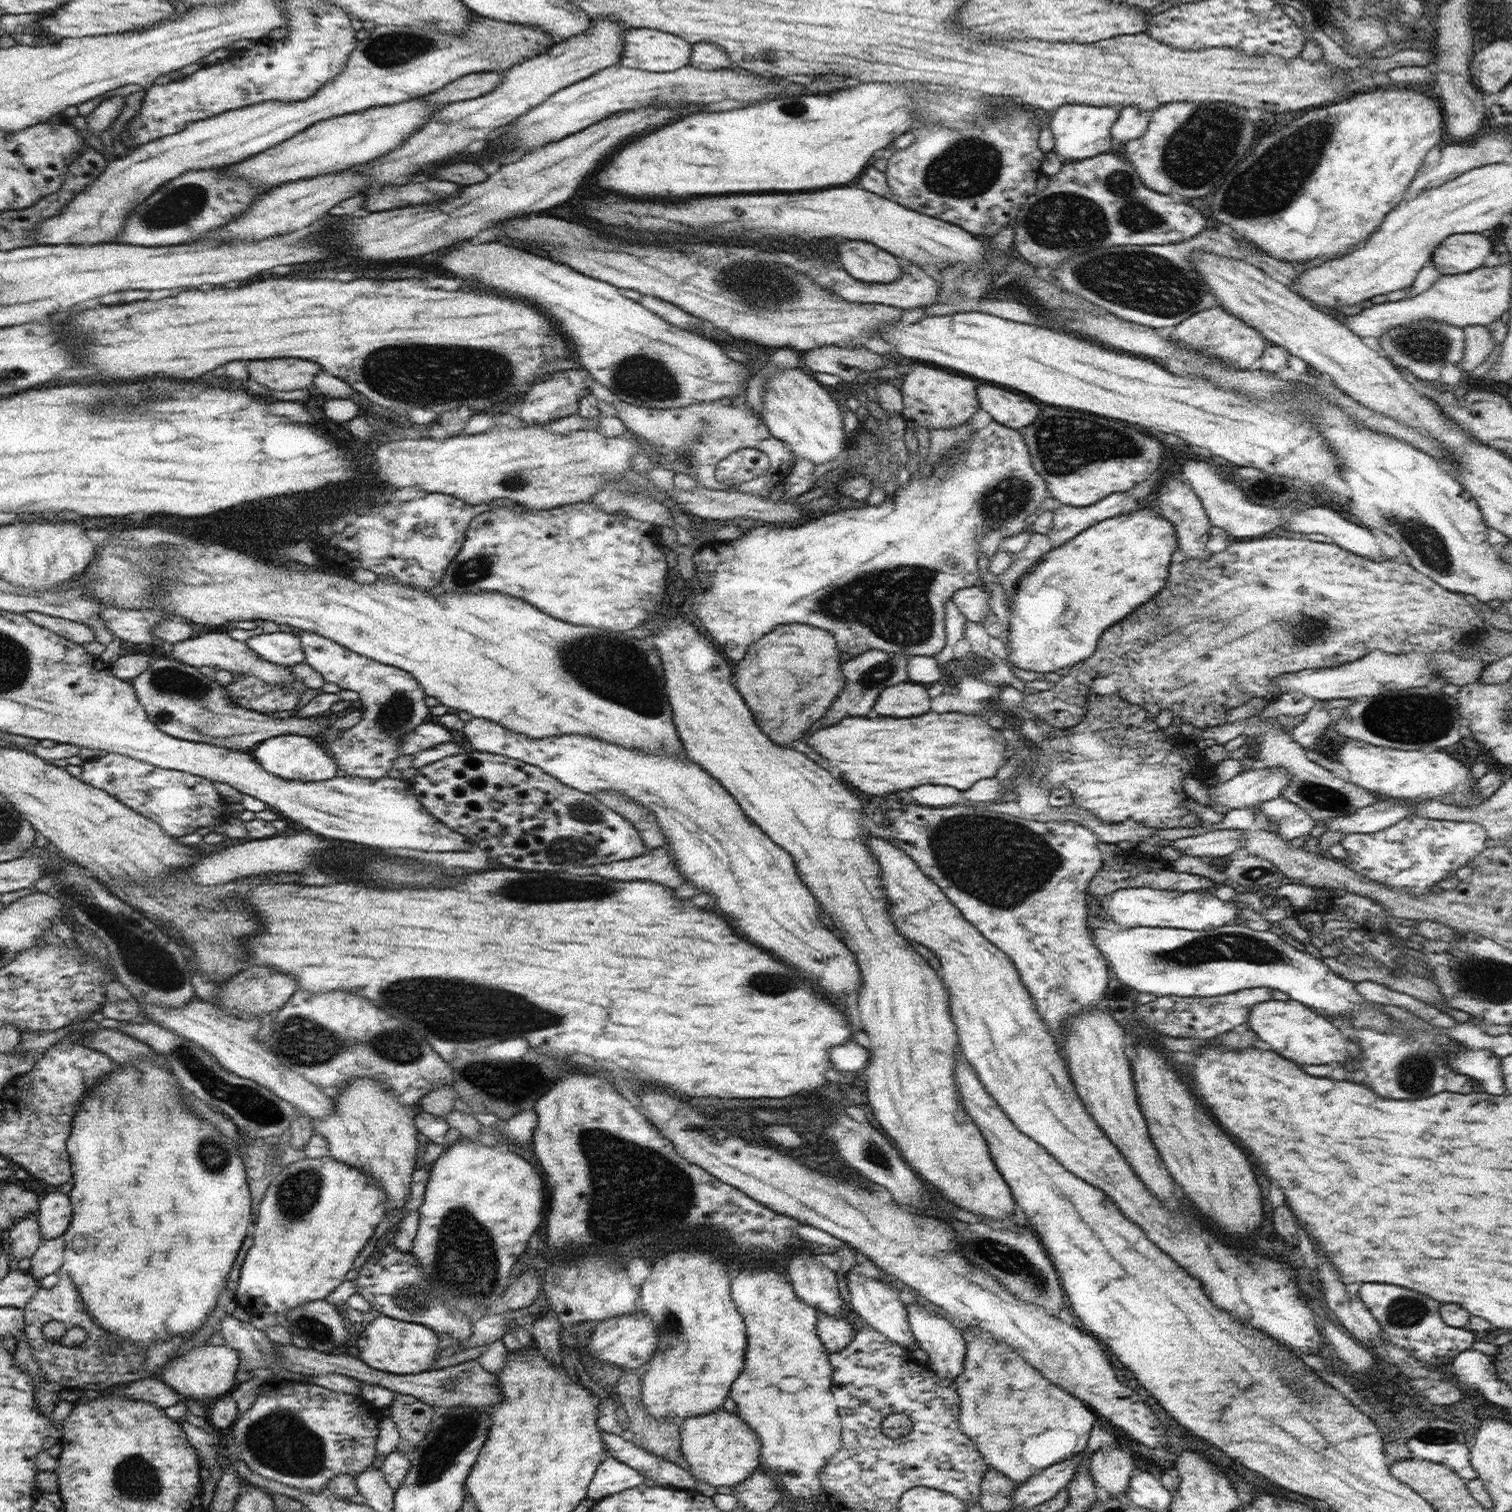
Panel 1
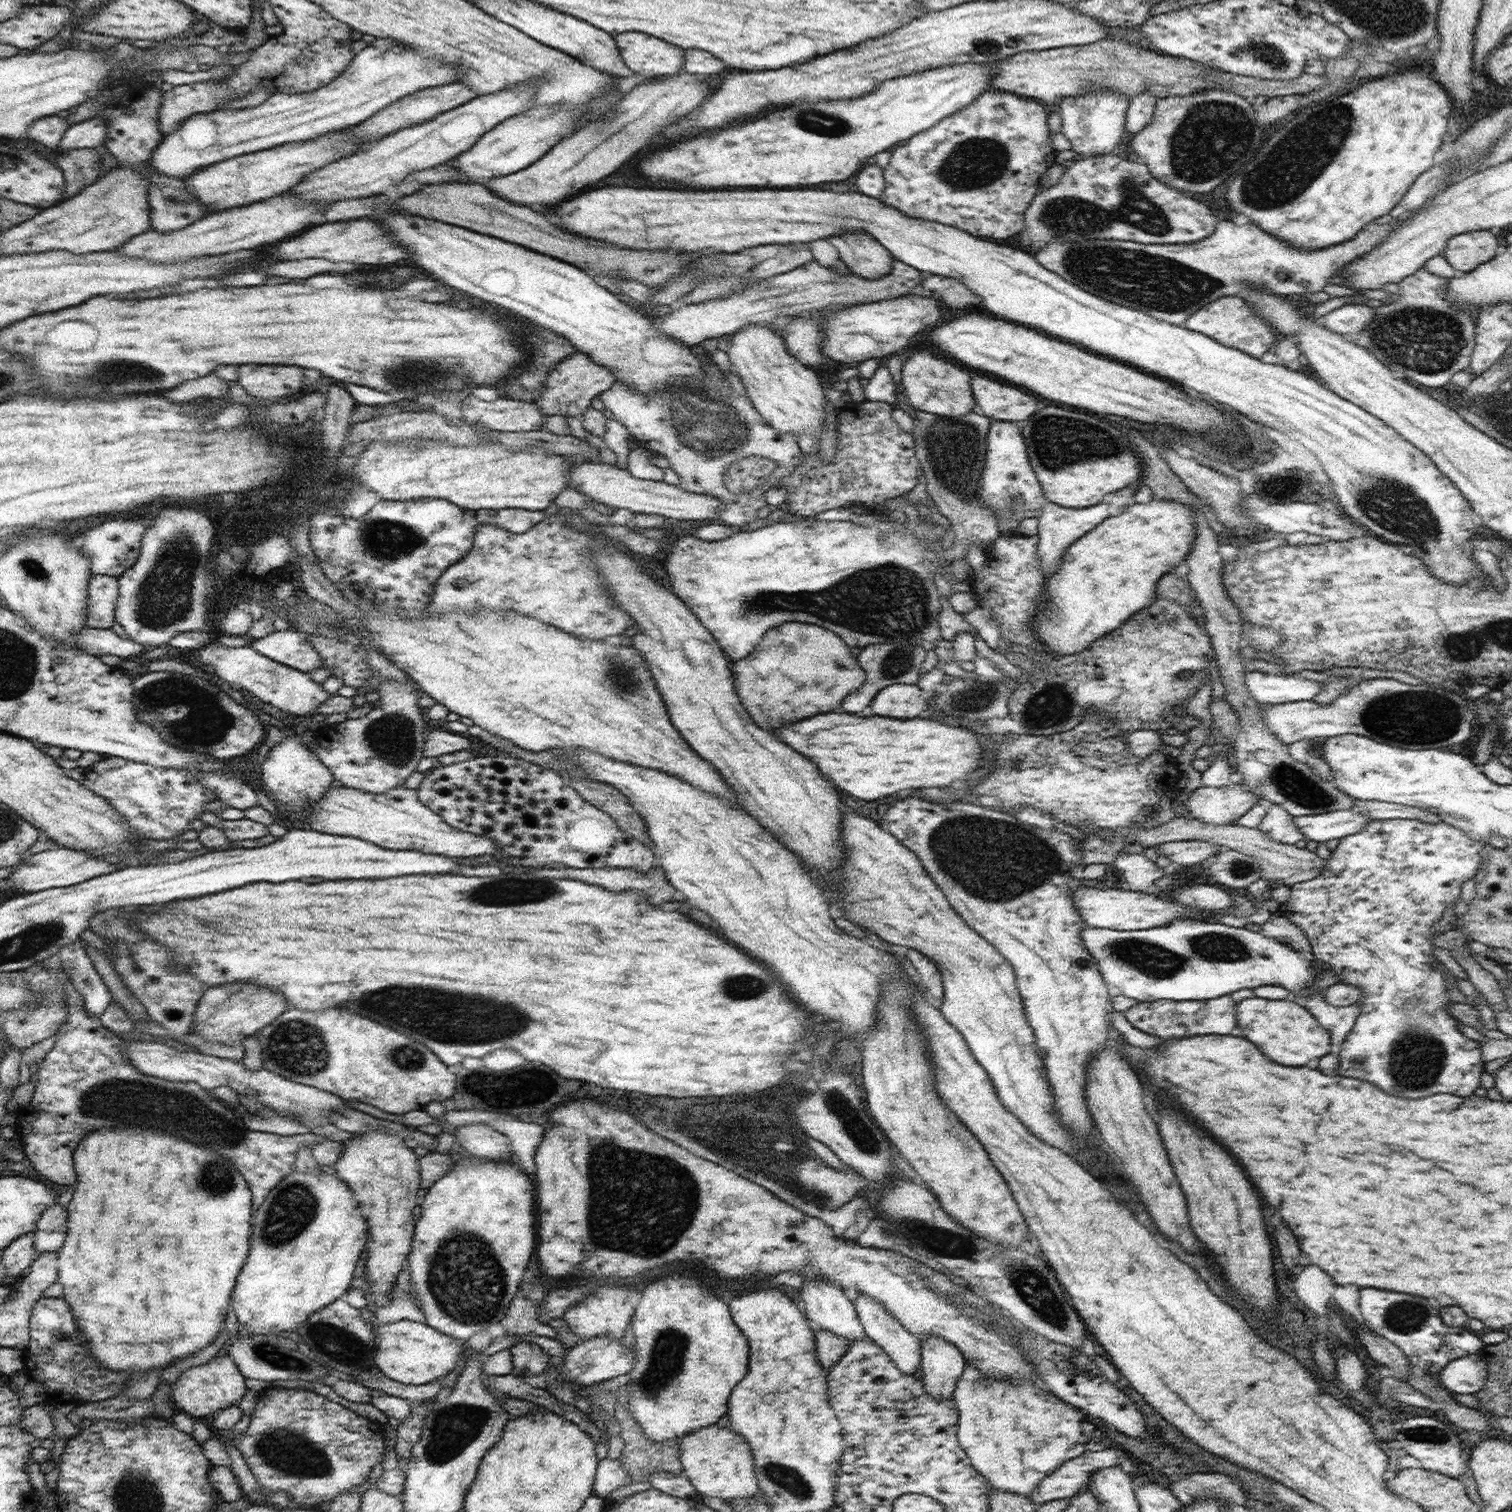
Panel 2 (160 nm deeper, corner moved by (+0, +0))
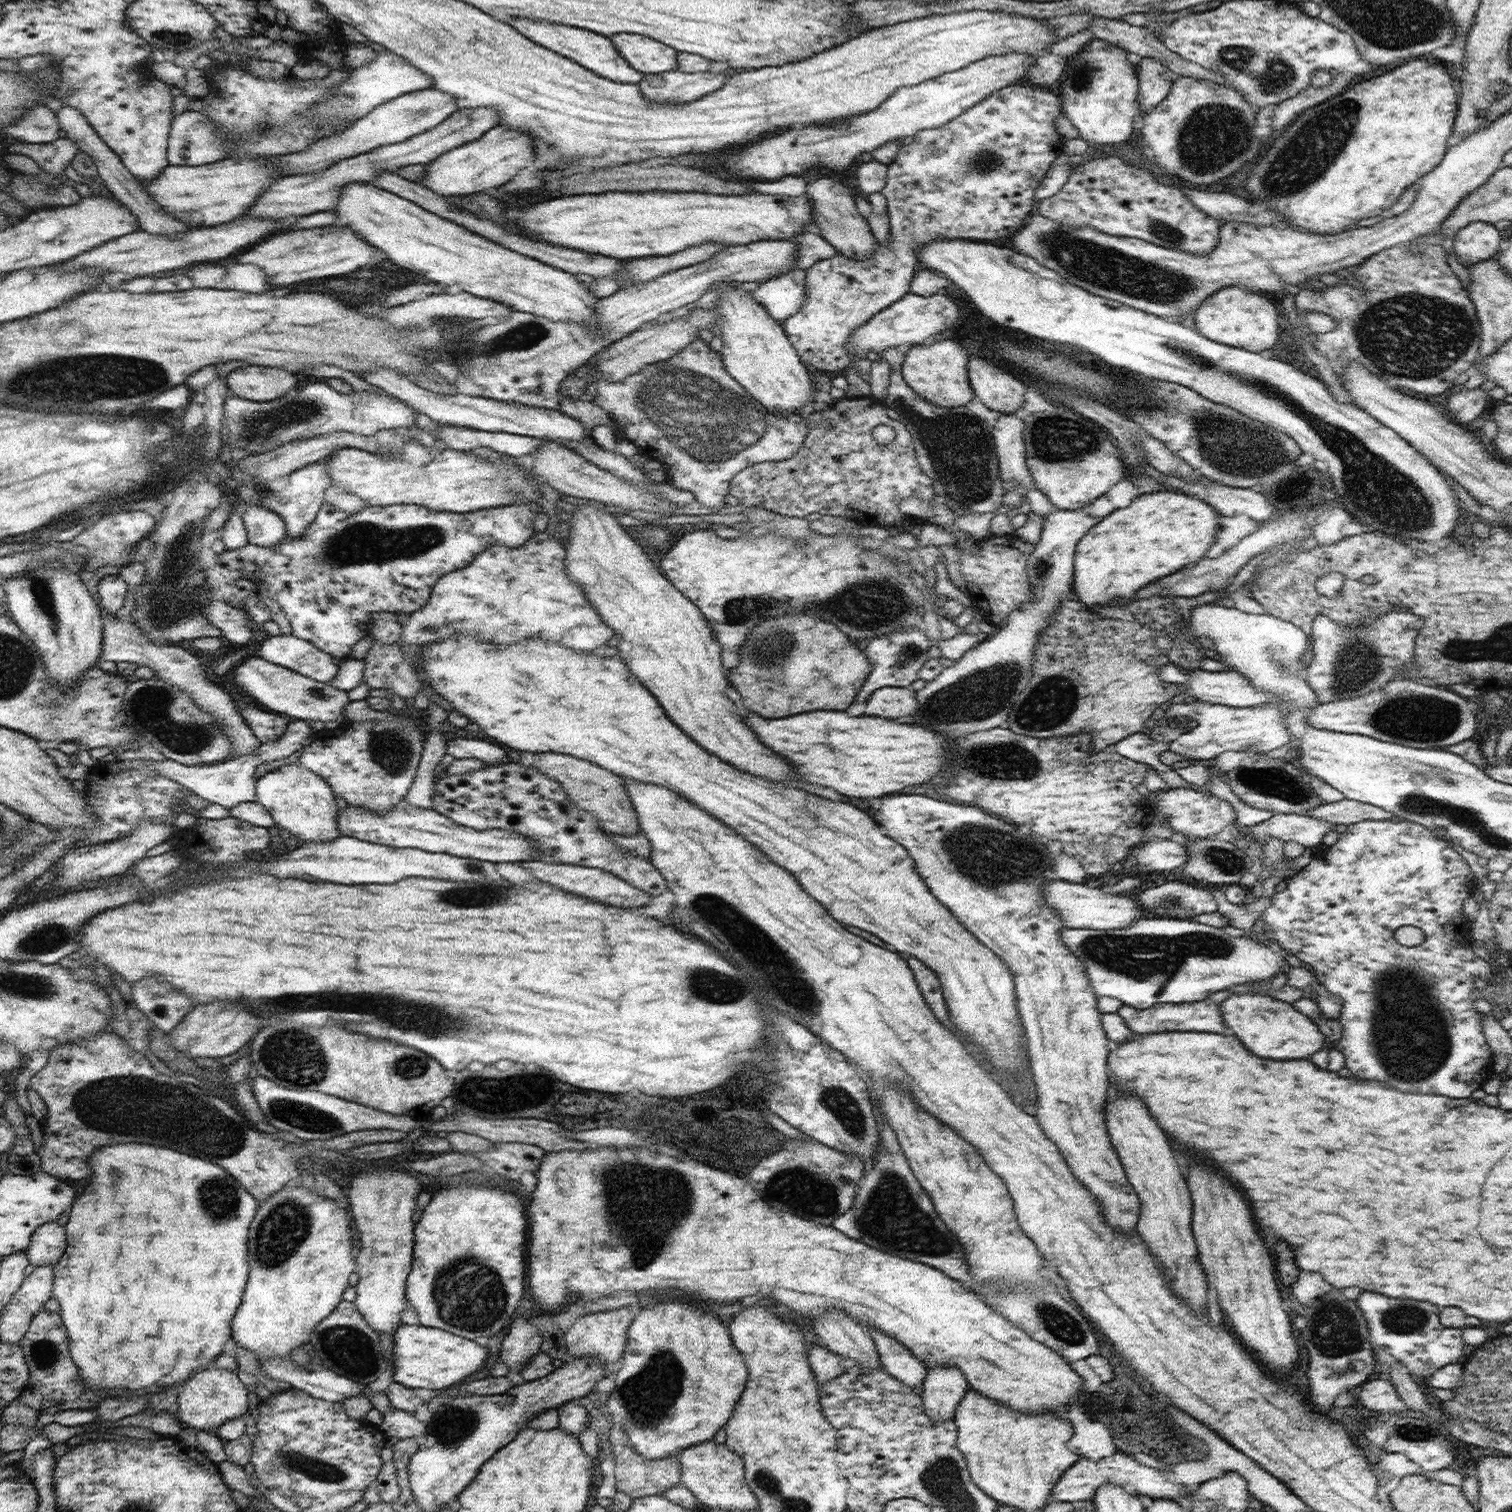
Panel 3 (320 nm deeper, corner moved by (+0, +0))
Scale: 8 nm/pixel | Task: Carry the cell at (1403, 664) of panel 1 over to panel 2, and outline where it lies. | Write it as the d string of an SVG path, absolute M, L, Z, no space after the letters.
M1252 671L1245 674L1244 684L1256 703L1276 705L1314 700L1323 682L1312 681L1299 674L1283 676Z

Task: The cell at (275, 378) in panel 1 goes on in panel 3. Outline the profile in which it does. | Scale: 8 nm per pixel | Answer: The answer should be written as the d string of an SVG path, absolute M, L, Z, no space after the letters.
M248 366L230 372L226 382L233 395L250 401L266 402L282 397L286 390L296 386L298 378L278 368Z

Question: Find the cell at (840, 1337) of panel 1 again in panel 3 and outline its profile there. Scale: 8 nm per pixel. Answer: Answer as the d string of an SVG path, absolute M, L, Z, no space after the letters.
M812 1346L812 1350L810 1350L810 1368L812 1368L818 1384L834 1380L845 1372L847 1365L846 1358L830 1352L825 1346Z

